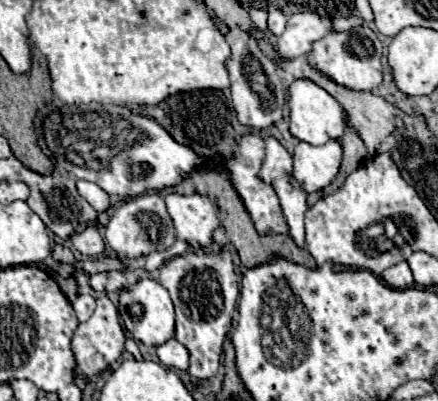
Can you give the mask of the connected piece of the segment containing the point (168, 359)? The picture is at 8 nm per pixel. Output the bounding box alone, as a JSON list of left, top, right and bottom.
[156,339,188,371]

